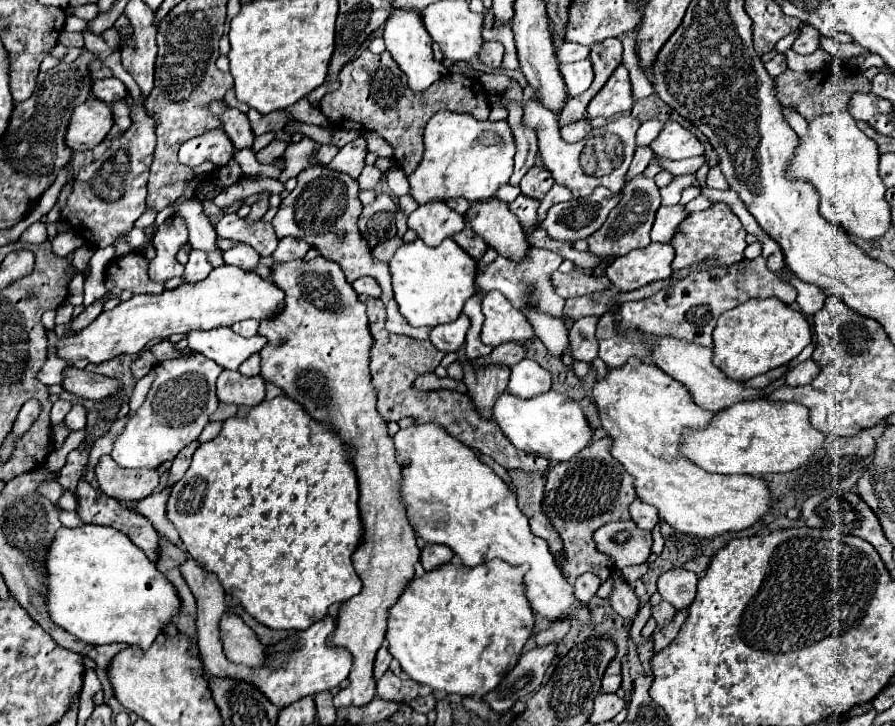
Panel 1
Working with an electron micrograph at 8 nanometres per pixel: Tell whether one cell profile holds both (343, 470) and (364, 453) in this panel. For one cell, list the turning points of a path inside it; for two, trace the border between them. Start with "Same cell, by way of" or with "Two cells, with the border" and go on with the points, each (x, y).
Two cells, with the border (333, 428), (339, 432), (341, 439), (353, 448), (351, 456), (357, 477), (359, 478), (359, 507)

